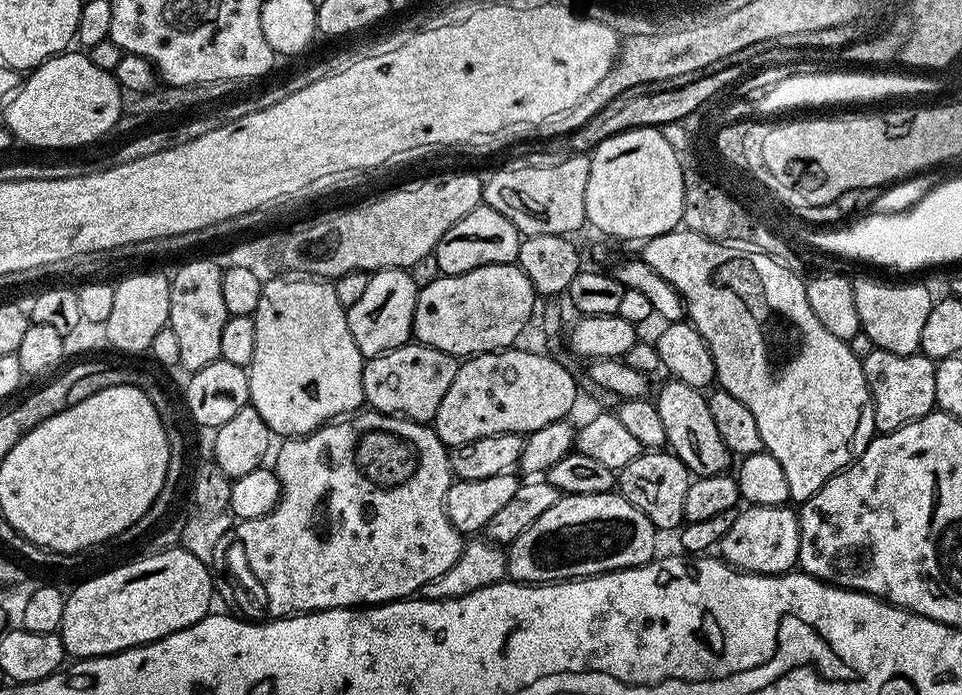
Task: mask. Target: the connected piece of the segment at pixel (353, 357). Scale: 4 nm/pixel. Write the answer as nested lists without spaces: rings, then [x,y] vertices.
[[[296,278],[300,280],[268,280],[265,279],[263,281],[264,289],[262,290],[262,294],[258,298],[258,306],[256,307],[256,311],[254,313],[254,358],[251,362],[248,363],[247,373],[248,373],[248,399],[250,401],[251,407],[257,408],[260,412],[260,417],[263,418],[267,423],[269,429],[276,430],[276,427],[279,424],[284,424],[288,420],[288,424],[292,427],[290,430],[292,436],[304,436],[308,432],[314,431],[315,428],[320,427],[322,424],[329,423],[337,418],[343,417],[345,414],[352,414],[357,411],[365,403],[364,399],[364,391],[362,390],[362,374],[364,373],[364,361],[365,356],[360,353],[358,350],[358,346],[354,342],[354,338],[350,334],[350,326],[348,325],[348,313],[344,309],[343,306],[338,302],[338,294],[336,293],[335,287],[331,283],[325,282],[320,278]]]

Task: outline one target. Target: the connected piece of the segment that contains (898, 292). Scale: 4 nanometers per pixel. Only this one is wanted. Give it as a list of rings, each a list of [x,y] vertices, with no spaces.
[[[860,276],[852,280],[852,289],[854,302],[858,306],[860,331],[870,334],[870,342],[874,342],[882,350],[890,350],[890,354],[920,352],[922,326],[926,326],[926,318],[930,318],[934,303],[934,296],[928,293],[926,285],[887,284],[884,280]]]

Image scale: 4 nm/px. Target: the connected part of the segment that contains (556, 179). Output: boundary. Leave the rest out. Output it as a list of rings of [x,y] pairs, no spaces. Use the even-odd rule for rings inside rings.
[[[568,154],[557,164],[545,168],[500,168],[484,180],[483,203],[498,210],[525,237],[558,235],[567,237],[586,221],[586,178],[590,178],[590,159],[584,154]]]

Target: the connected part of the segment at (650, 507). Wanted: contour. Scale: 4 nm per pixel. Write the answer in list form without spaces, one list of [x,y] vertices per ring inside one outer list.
[[[668,450],[641,451],[634,462],[618,472],[618,491],[625,496],[646,518],[650,518],[652,525],[661,533],[679,529],[685,523],[684,510],[686,508],[686,490],[690,483],[690,473],[686,465]]]

